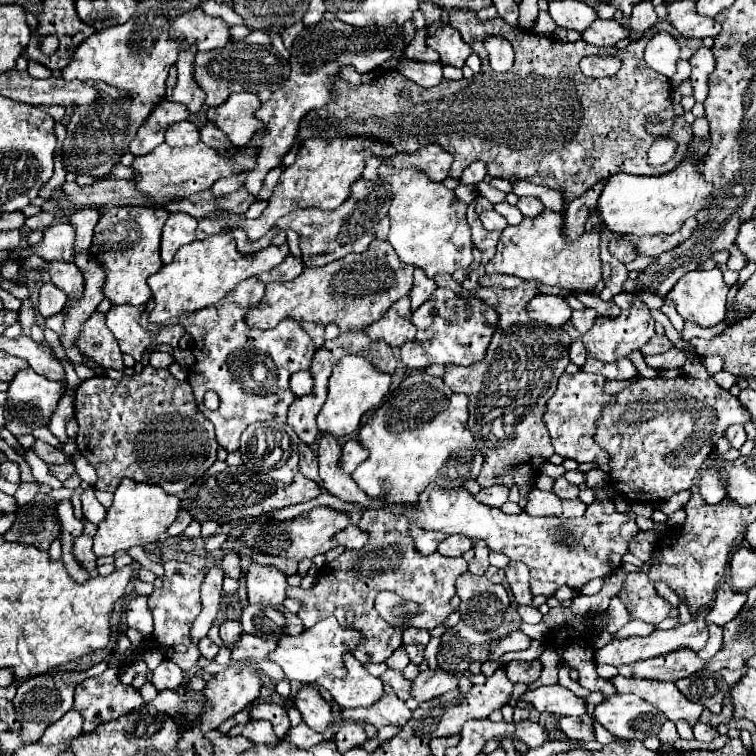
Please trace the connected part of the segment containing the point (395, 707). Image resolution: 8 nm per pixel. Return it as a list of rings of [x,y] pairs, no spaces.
[[[384,685],[384,697],[376,701],[372,707],[360,707],[360,709],[342,709],[342,717],[348,721],[362,721],[370,723],[376,729],[384,725],[404,725],[410,719],[410,709],[394,697],[394,691]]]

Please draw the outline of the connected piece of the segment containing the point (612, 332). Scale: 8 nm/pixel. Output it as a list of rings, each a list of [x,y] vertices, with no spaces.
[[[634,295],[634,299],[636,301],[632,311],[622,311],[616,319],[598,317],[592,329],[582,335],[582,343],[588,351],[588,357],[600,359],[600,361],[616,361],[620,357],[628,357],[630,351],[640,349],[654,335],[654,319],[650,315],[650,309],[640,301],[638,295]]]

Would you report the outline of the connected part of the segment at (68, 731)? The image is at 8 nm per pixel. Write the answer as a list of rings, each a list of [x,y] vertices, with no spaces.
[[[70,709],[60,721],[56,721],[54,725],[50,725],[50,729],[46,729],[40,743],[44,743],[44,745],[58,743],[62,739],[80,735],[80,731],[82,731],[82,713],[78,713],[76,709]]]

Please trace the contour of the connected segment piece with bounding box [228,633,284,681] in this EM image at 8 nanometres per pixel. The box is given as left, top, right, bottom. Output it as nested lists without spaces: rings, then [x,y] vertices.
[[[242,633],[240,639],[232,647],[228,647],[228,651],[234,663],[244,661],[254,669],[262,671],[266,677],[276,681],[276,679],[284,679],[284,673],[282,669],[278,669],[274,663],[268,661],[268,653],[274,649],[274,645],[276,645],[274,641],[266,641],[266,639]]]

